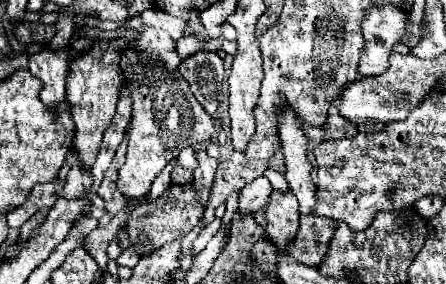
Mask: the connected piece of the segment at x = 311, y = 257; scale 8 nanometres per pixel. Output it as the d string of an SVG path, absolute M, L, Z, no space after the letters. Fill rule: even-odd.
M305 215L299 219L299 225L299 233L289 245L289 253L301 263L317 267L327 251L329 239L333 237L335 221L317 215Z

